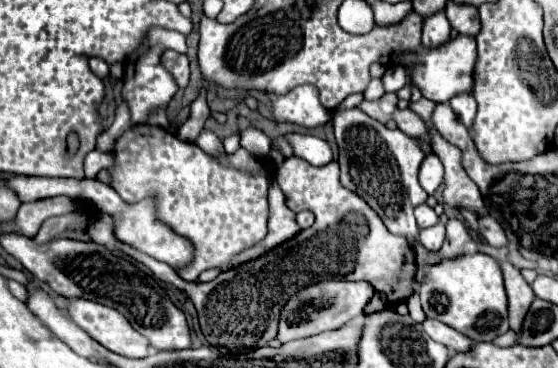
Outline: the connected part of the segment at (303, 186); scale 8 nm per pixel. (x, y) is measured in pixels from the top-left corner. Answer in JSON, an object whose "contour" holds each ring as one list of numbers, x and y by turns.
{"contour":[[289,156,277,168,277,184,285,194,287,206,293,210,311,210,315,214,315,224,267,254,223,270,211,282,187,282,179,278,169,264,163,264,135,250,133,246,127,246,125,242,119,242,115,238,115,224,109,214,99,212,93,218,93,224,89,224,89,234,91,240,101,242,109,250,121,250,143,262,157,280,185,290,197,308,201,332,213,346,253,350,267,346,267,342,277,336,279,314,287,304,287,298,315,282,367,280,377,292,387,296,389,304,407,300,413,294,415,256,411,244,405,238,391,234,377,212,371,210,363,198,341,186,338,162,333,160,327,166,311,166,309,162,303,162,303,158]]}

